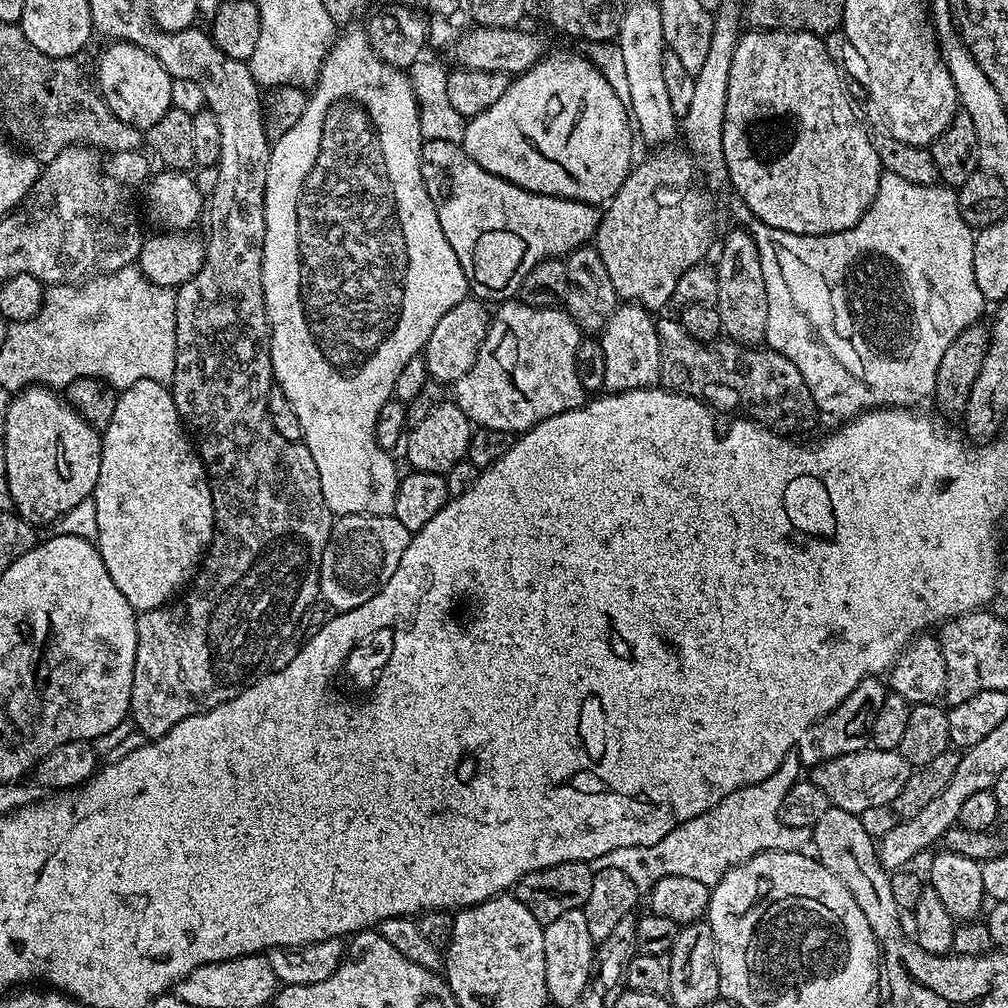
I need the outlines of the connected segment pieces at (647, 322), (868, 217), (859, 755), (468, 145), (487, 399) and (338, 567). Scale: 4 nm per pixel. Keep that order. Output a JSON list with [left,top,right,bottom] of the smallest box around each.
[[598,303,660,393],[751,172,986,418],[810,746,910,814],[462,52,634,206],[454,298,586,434],[319,514,413,613]]

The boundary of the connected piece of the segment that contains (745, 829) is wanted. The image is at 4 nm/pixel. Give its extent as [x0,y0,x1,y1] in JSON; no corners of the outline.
[598,751,812,890]

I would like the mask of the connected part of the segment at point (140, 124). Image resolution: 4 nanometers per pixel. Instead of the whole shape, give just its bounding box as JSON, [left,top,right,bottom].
[95,42,172,130]

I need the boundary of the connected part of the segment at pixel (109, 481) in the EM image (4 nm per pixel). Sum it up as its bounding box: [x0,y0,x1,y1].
[94,380,214,613]

